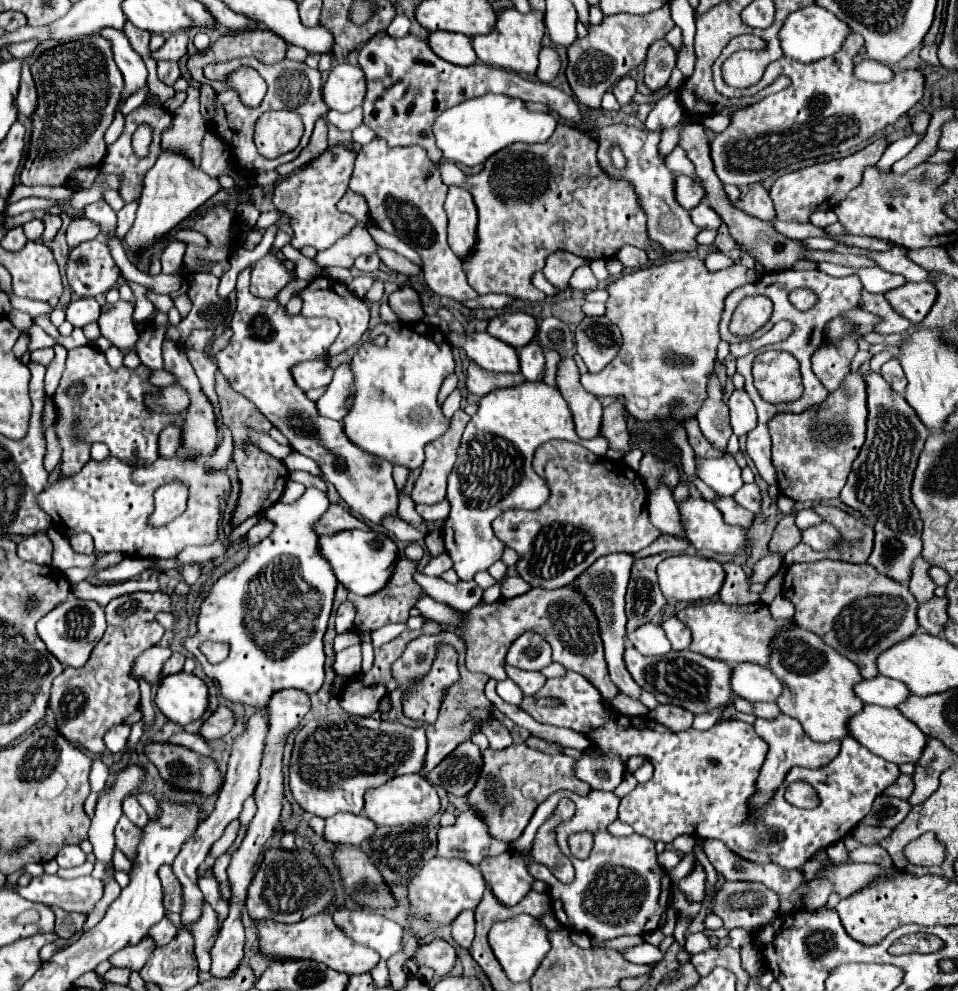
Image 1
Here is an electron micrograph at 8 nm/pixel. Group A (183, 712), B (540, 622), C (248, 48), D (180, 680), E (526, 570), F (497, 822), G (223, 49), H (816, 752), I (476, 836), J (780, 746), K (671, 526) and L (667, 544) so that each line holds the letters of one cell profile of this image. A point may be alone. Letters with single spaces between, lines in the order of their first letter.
A D
B
C G
E
F
H J
I
K
L

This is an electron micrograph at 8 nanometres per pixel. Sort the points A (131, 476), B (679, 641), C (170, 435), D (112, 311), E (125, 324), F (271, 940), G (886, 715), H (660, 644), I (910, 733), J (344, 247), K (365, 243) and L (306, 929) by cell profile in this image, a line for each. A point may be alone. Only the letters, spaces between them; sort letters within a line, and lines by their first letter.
A
B
C
D E
F L
G I
H
J K

